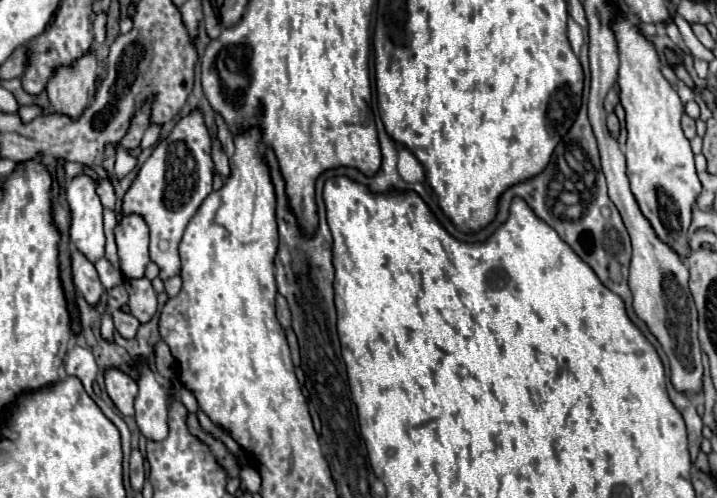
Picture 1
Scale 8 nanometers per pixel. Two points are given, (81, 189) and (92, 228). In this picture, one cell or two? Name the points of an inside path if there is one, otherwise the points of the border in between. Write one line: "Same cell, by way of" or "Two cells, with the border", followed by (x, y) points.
Same cell, by way of (80, 223)

